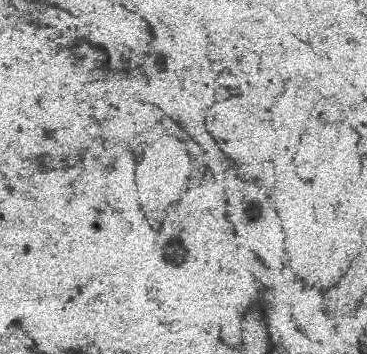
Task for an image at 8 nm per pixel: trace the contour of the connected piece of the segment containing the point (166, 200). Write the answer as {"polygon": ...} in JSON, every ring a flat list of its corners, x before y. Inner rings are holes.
{"polygon":[[161,137,149,147,149,151,139,151,137,187,145,209,149,211,171,209,179,201,179,197,189,189,189,177,191,177,191,153,175,137]]}

